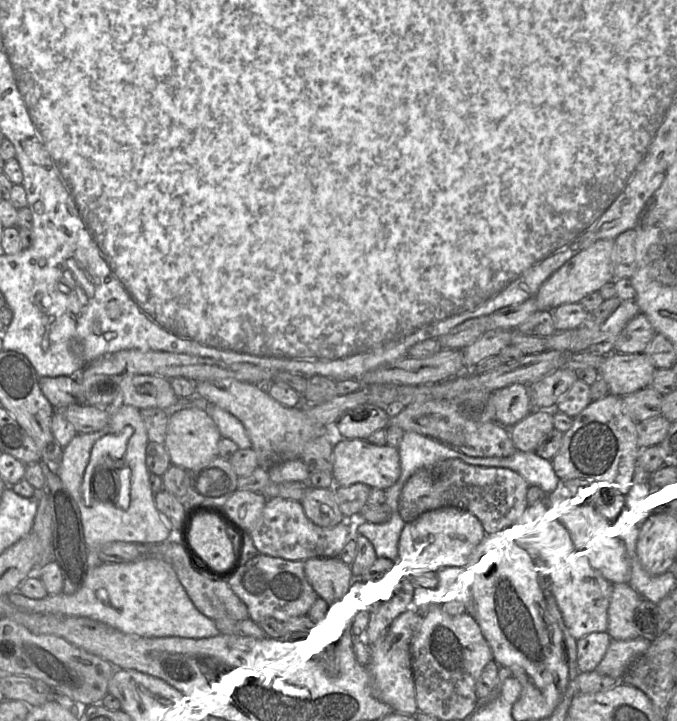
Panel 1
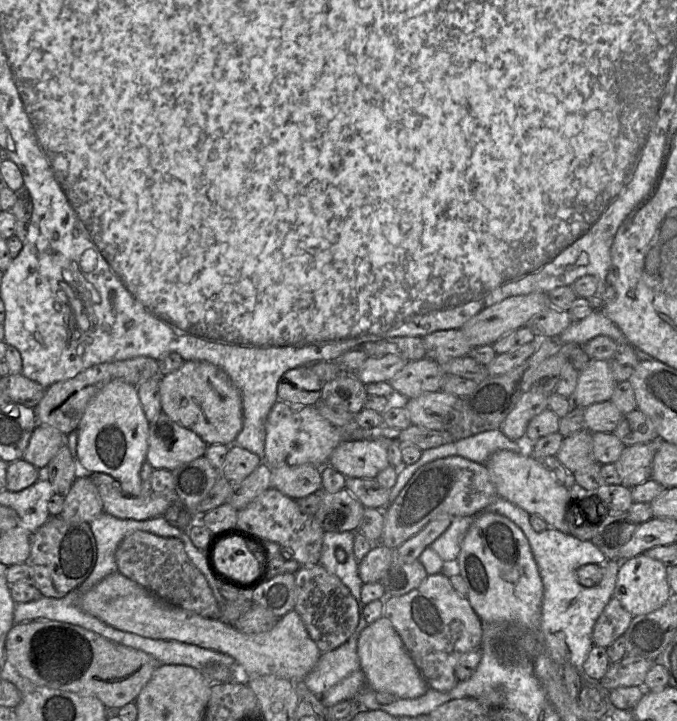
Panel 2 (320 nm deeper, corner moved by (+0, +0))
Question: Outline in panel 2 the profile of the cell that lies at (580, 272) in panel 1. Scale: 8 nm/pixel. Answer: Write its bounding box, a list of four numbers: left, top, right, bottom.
[461,293,547,348]

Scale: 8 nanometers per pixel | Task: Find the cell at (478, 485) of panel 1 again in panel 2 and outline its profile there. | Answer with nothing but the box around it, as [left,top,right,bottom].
[378,456,499,550]

